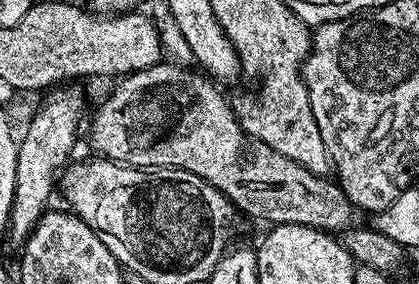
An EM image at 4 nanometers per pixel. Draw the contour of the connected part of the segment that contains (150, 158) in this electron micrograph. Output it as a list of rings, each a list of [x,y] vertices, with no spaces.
[[[163,61],[125,76],[119,82],[122,84],[107,97],[90,127],[90,143],[98,150],[95,152],[128,167],[179,167],[188,173],[196,173],[196,177],[218,188],[237,210],[239,207],[244,214],[254,219],[267,219],[270,225],[291,223],[315,227],[317,231],[327,233],[345,233],[355,226],[356,208],[348,201],[337,182],[313,175],[299,163],[272,150],[266,143],[257,144],[257,155],[250,148],[251,140],[242,130],[235,108],[233,111],[226,104],[225,97],[213,87],[215,84],[197,70],[186,71],[190,70],[185,66]]]

